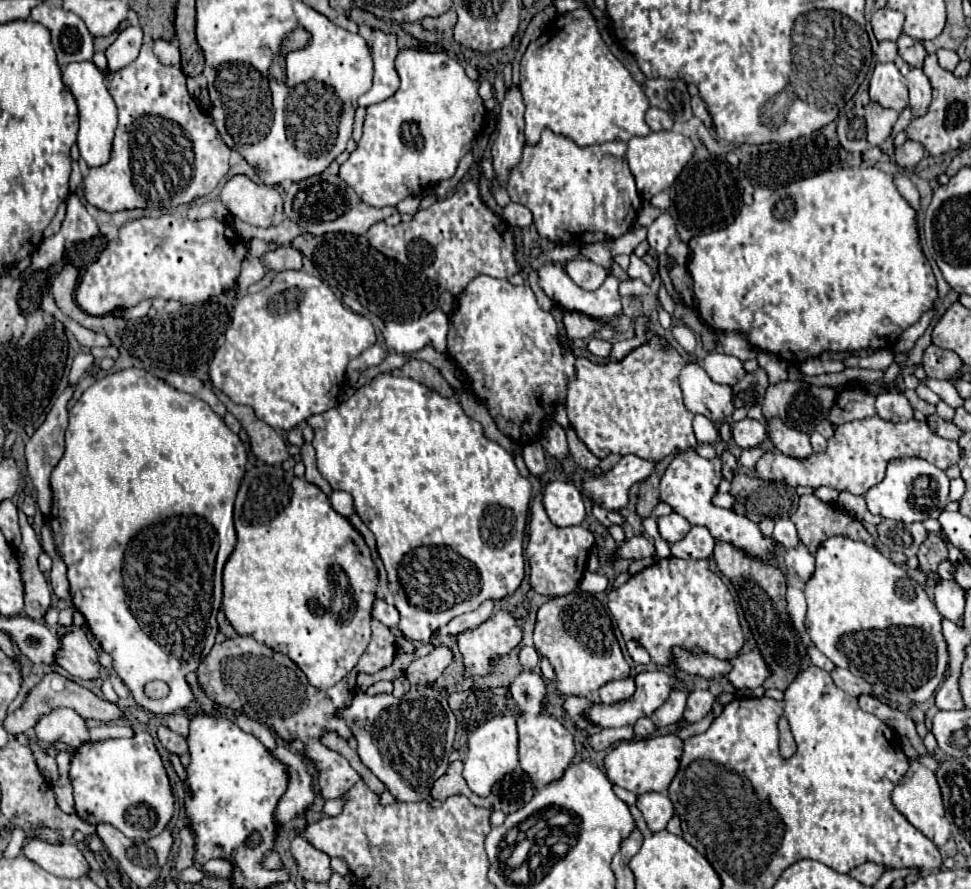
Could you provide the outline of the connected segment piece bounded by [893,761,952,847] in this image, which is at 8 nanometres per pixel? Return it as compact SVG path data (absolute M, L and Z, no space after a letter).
M917 761L911 765L907 775L901 779L901 783L893 791L893 803L907 817L907 821L913 827L917 827L925 837L929 837L937 847L947 843L947 839L951 835L952 823L950 819L945 819L943 799L941 799L941 789L939 789L937 777L925 765L917 763Z

